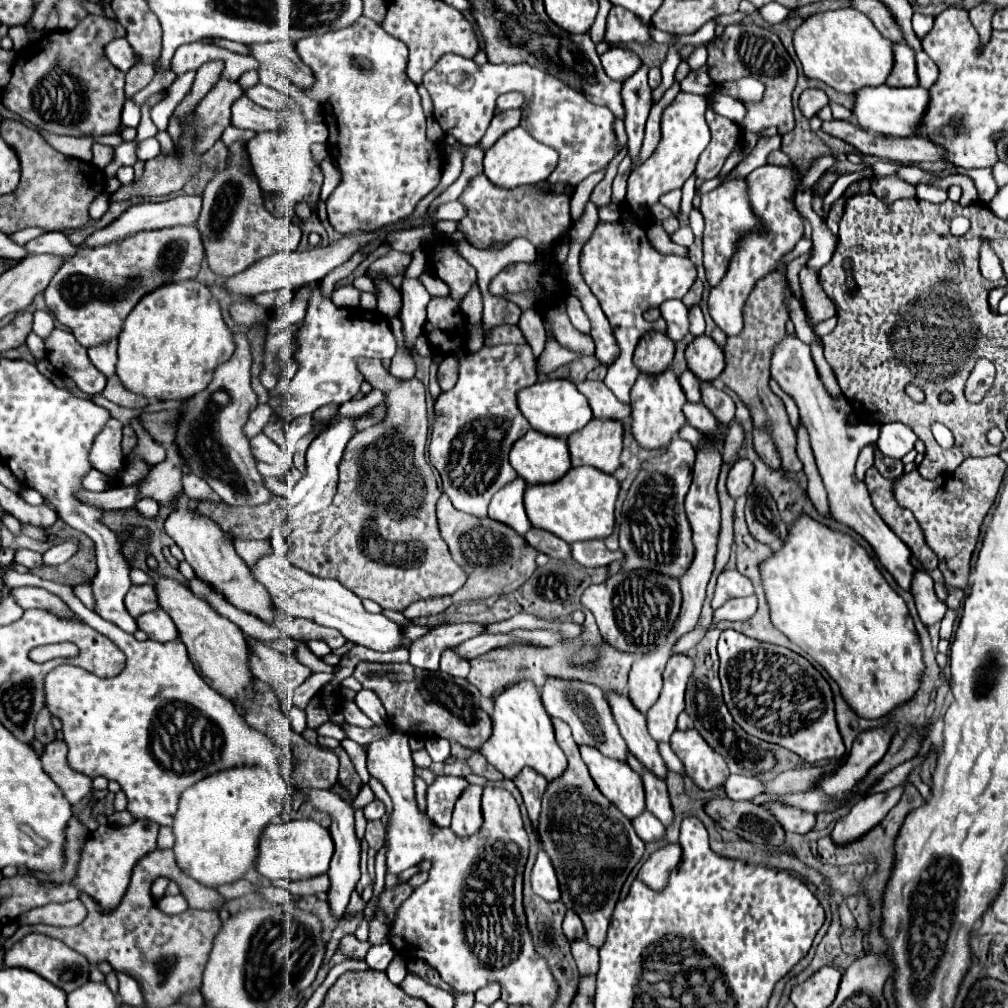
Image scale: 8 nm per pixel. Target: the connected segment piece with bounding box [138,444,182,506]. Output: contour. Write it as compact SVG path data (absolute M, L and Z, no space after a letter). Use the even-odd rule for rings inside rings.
M172 444L168 448L166 462L156 464L152 472L148 472L144 484L140 486L138 500L152 498L158 502L158 506L170 506L176 500L176 496L180 496L182 492L182 474L178 468L180 464L182 464L182 458L176 446Z

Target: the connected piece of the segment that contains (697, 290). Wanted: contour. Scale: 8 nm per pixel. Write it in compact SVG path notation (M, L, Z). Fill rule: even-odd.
M696 280L696 284L690 288L688 296L684 296L682 302L686 304L686 308L694 308L694 306L700 304L700 300L702 300L702 282Z

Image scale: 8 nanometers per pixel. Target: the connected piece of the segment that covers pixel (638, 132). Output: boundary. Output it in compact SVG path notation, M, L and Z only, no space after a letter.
M642 64L628 80L622 84L622 100L626 108L626 134L628 134L628 154L632 158L632 166L640 166L638 154L644 138L644 124L652 106L652 90L646 80L648 66Z

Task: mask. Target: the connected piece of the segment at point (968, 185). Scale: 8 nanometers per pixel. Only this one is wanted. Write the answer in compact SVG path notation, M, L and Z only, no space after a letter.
M962 174L960 176L950 176L946 178L946 186L950 184L960 184L962 186L962 204L972 204L976 202L978 194L976 194L976 186L972 180L966 180Z

